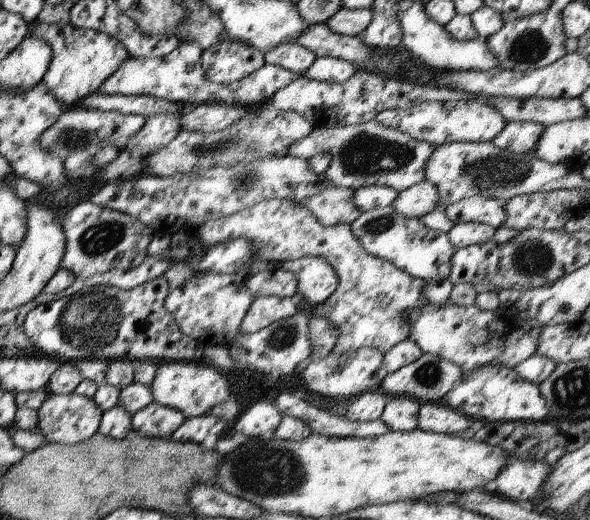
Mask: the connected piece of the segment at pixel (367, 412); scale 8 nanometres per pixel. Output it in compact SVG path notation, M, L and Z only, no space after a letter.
M380 389L373 390L367 393L362 393L351 401L351 405L347 407L344 416L347 421L355 423L371 423L380 419L381 412L388 396L381 393Z

